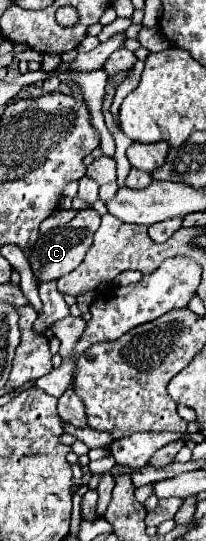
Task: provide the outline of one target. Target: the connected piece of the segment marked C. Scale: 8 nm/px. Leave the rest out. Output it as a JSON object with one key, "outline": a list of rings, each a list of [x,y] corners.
{"outline":[[[81,209],[77,213],[77,217],[71,219],[67,225],[55,227],[49,233],[41,235],[39,241],[33,245],[33,253],[29,259],[33,273],[41,281],[59,279],[61,275],[71,273],[85,259],[85,251],[89,251],[89,247],[93,243],[93,235],[99,229],[99,223],[101,223],[101,215],[95,209]]]}

